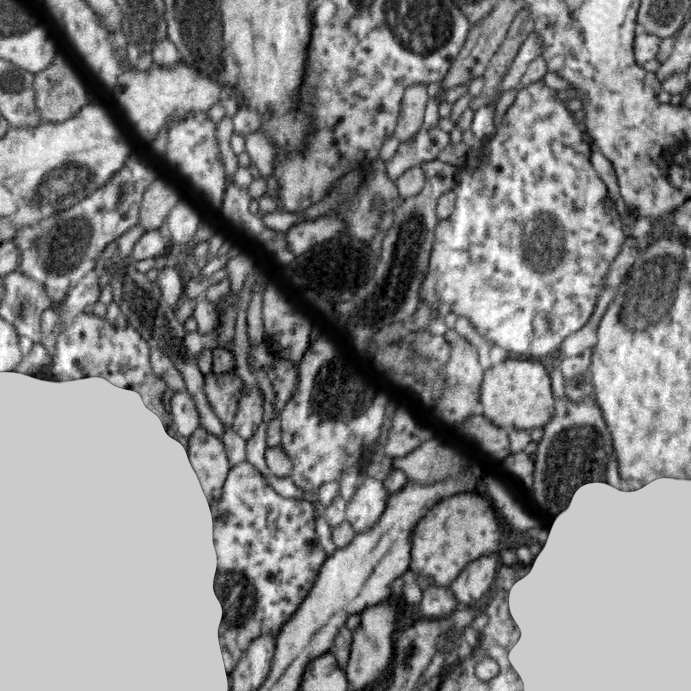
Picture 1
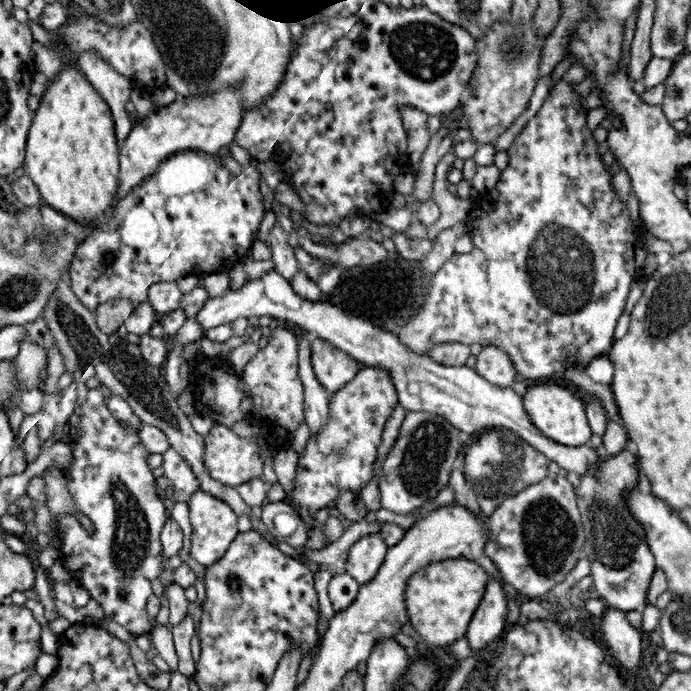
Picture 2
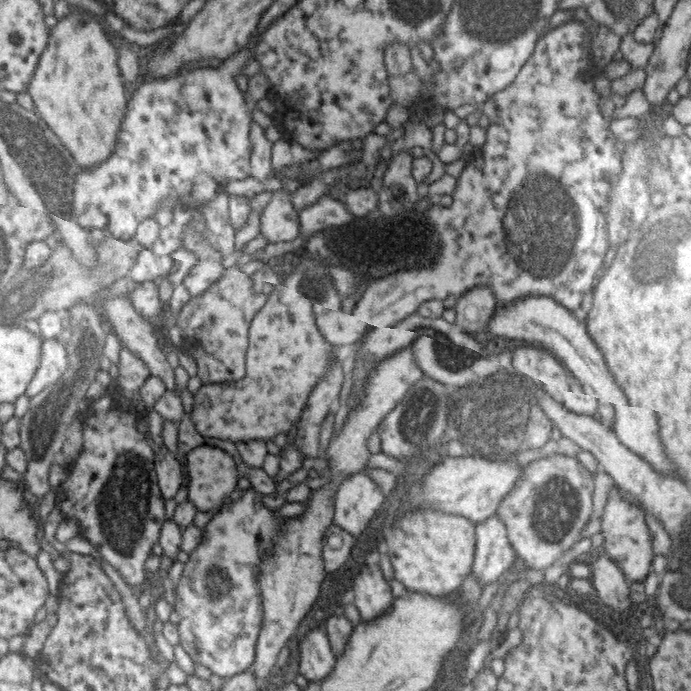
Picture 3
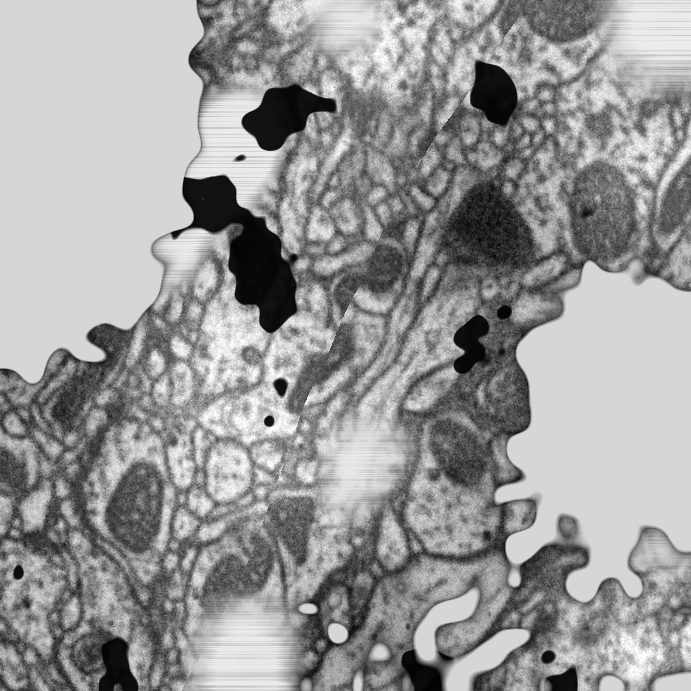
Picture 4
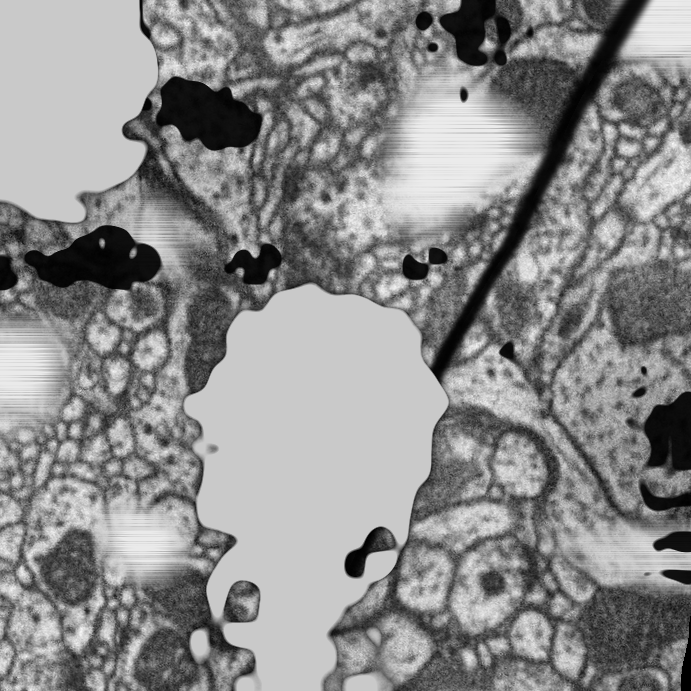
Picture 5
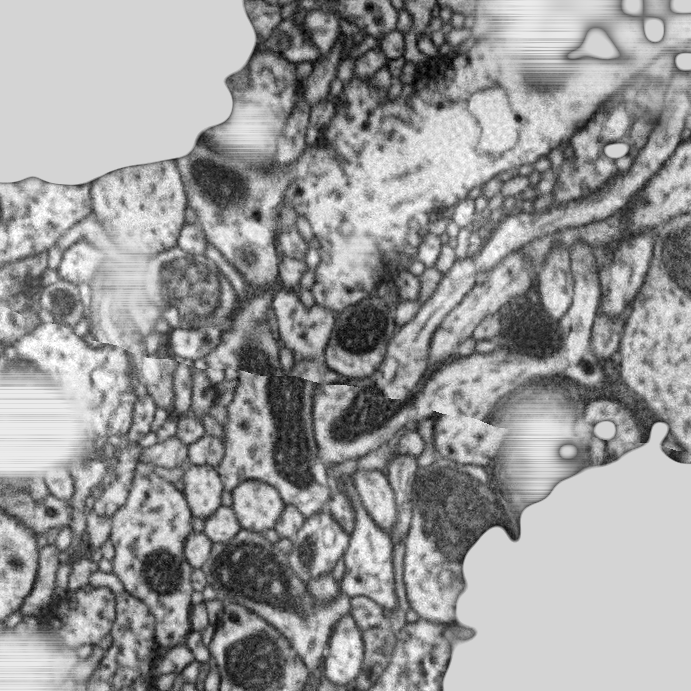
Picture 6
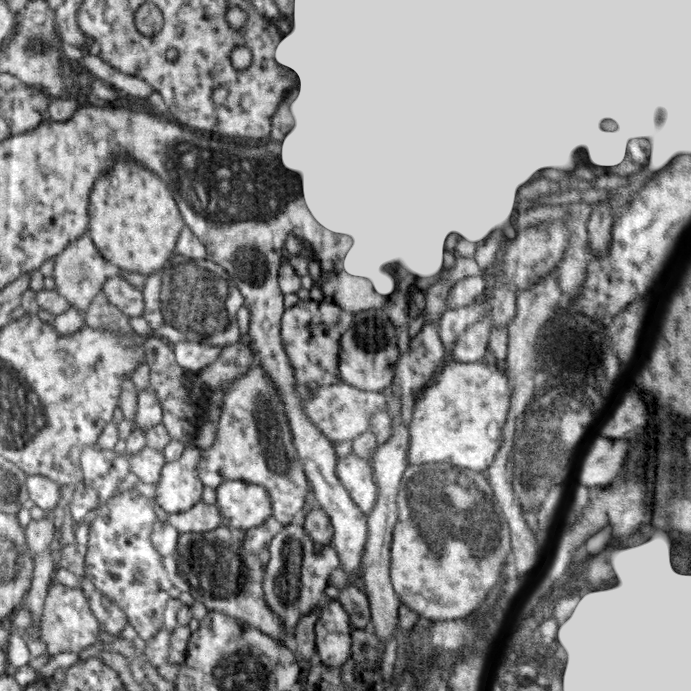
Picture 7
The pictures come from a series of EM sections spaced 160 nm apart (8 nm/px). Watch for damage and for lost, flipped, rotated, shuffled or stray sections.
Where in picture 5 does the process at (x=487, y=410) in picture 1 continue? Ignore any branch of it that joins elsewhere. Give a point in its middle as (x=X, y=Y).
(x=518, y=464)

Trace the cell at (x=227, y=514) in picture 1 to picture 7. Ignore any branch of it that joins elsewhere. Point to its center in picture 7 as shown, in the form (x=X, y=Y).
(x=233, y=670)

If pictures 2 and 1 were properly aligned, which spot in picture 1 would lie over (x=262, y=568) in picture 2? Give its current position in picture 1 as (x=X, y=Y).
(x=254, y=508)

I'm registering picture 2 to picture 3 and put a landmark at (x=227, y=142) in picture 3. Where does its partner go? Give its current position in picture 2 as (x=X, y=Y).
(x=243, y=198)

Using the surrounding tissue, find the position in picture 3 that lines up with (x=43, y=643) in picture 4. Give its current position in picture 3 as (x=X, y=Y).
(x=33, y=650)

